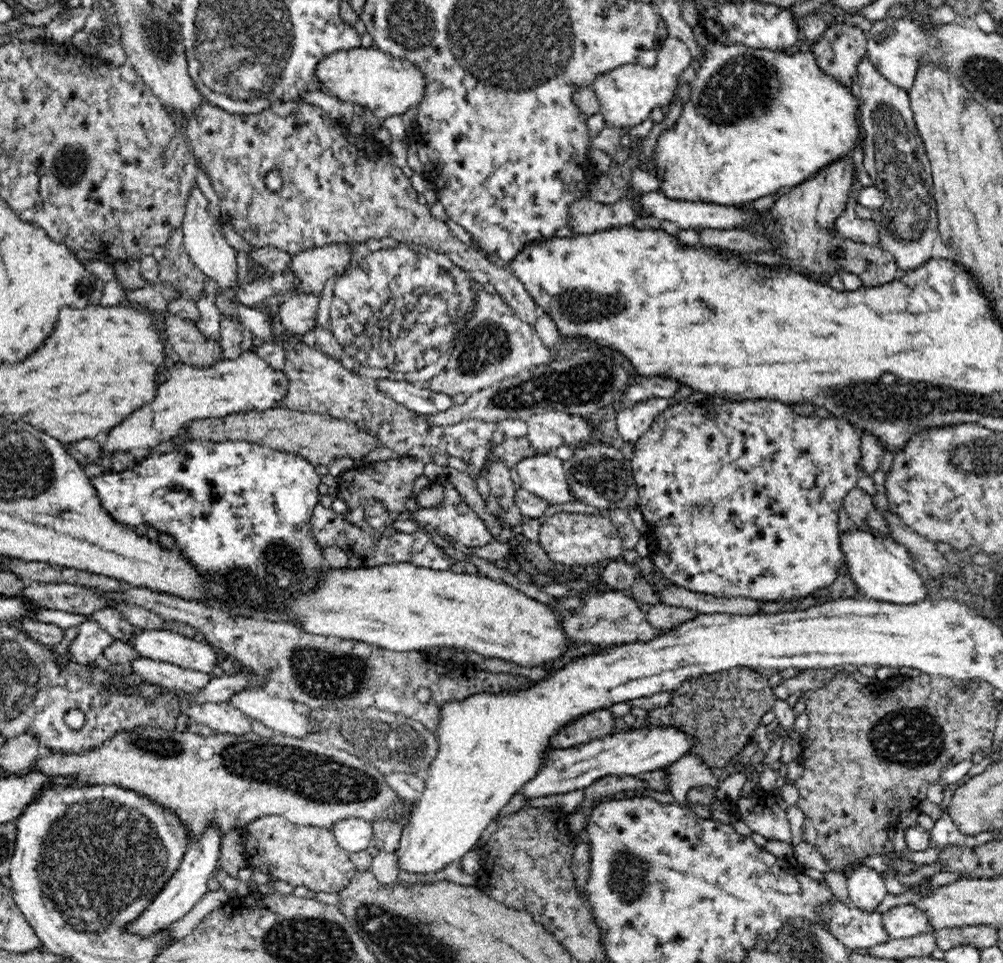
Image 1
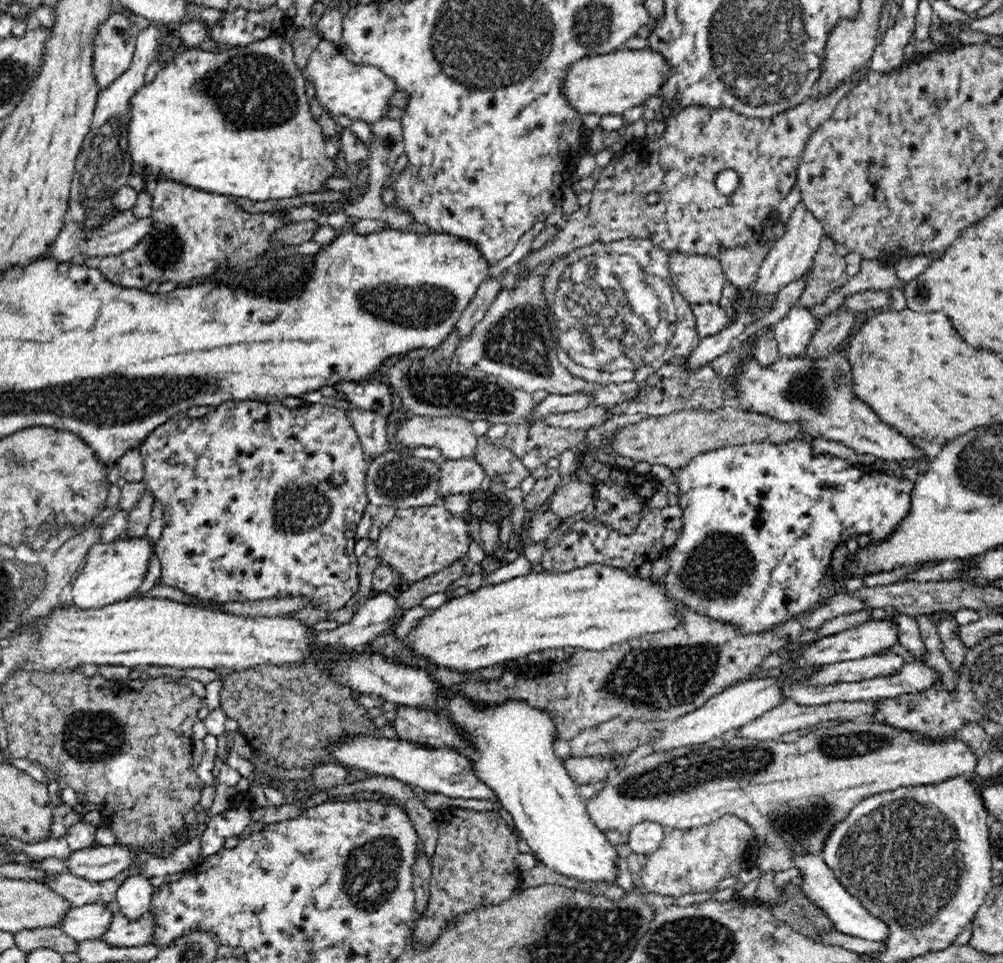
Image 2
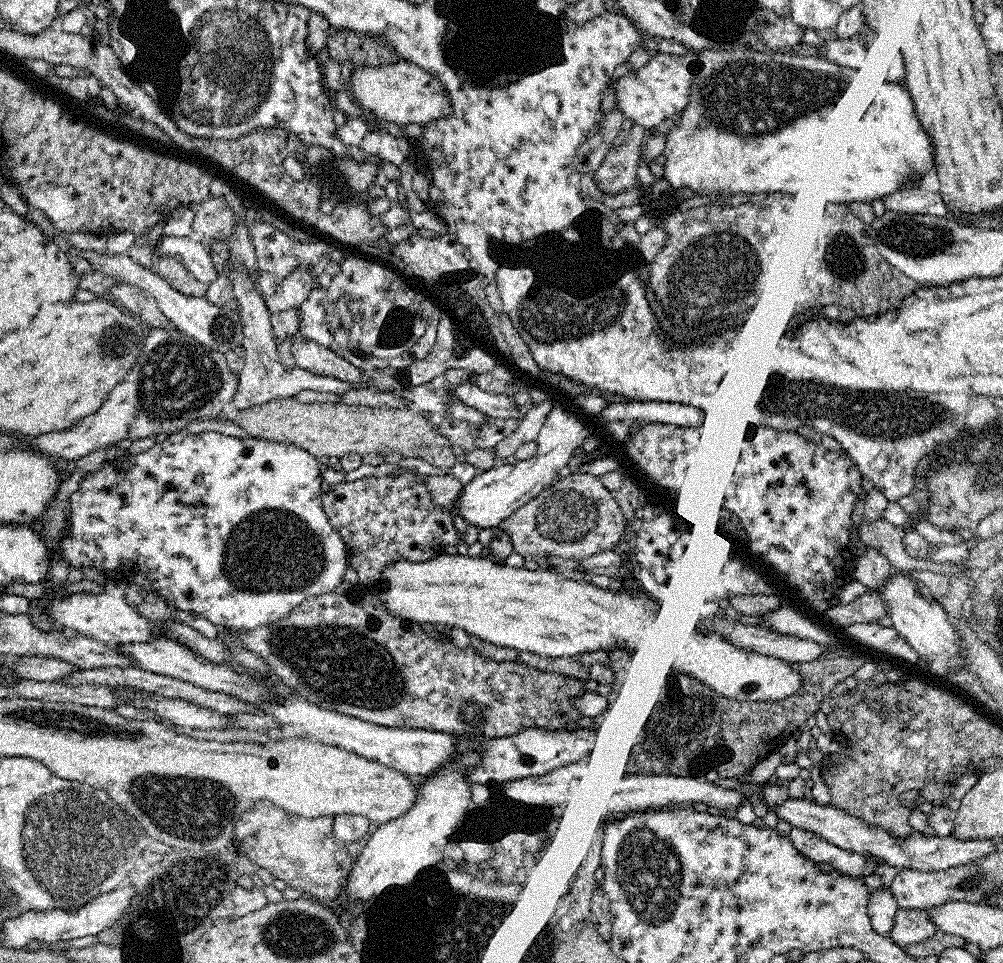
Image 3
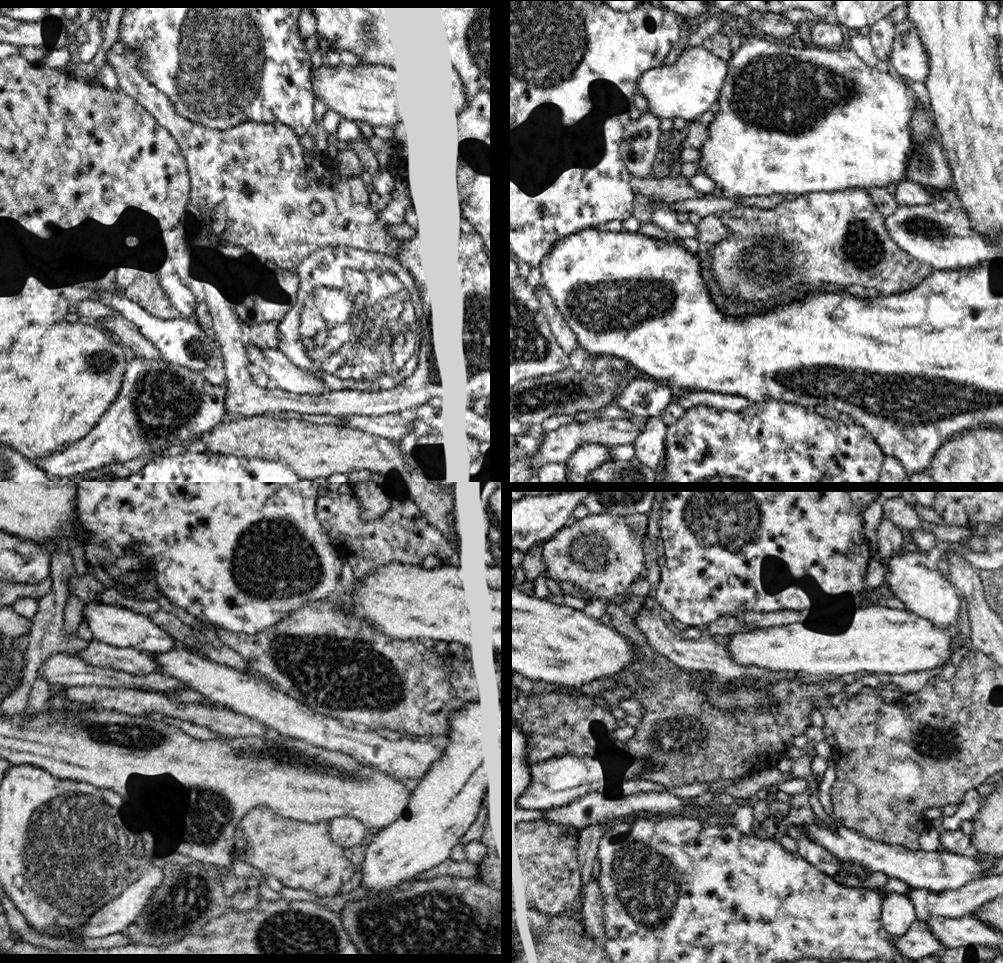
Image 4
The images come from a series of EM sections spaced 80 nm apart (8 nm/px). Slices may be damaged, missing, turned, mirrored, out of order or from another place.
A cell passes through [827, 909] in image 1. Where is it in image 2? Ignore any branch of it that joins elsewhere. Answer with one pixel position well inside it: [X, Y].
[122, 933]

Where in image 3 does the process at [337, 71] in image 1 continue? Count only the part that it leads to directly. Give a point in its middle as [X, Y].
[402, 93]

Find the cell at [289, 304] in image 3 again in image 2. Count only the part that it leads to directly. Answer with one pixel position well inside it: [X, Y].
[699, 280]

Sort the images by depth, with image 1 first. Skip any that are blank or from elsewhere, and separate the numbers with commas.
1, 2, 4, 3

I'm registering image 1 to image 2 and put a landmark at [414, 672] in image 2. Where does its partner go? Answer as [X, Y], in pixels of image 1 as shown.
[588, 672]

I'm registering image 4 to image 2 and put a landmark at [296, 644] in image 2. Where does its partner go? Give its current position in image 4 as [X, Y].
[724, 653]

